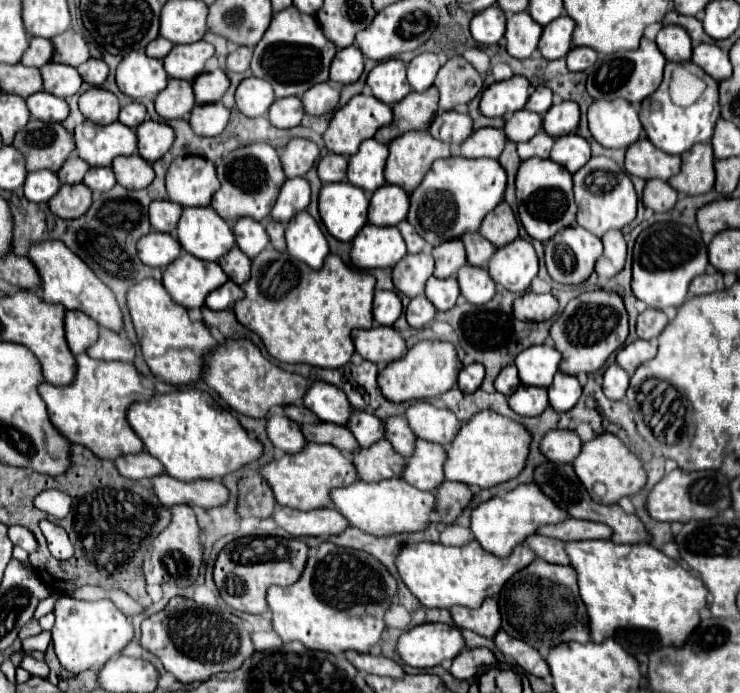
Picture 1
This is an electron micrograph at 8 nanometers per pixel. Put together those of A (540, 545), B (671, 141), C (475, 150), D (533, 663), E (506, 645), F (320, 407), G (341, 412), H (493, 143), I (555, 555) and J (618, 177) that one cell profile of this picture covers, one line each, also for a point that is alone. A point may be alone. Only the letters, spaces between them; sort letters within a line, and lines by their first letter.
A I
B
C H
D E
F G
J

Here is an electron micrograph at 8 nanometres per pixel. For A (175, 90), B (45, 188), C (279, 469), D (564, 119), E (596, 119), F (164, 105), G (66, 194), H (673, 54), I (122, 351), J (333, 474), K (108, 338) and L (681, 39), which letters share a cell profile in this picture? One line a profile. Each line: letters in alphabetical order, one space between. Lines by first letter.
A F
B
C J
D
E
G
H L
I K

